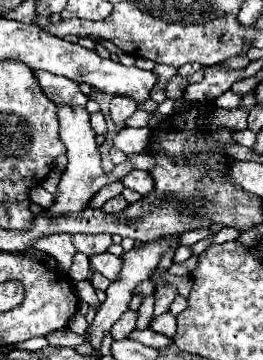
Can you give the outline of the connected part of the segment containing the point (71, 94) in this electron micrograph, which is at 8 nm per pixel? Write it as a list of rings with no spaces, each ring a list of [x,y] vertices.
[[[43,70],[41,72],[35,72],[35,78],[39,80],[45,96],[49,100],[53,100],[55,104],[75,104],[75,106],[85,106],[87,104],[87,96],[79,90],[79,86],[71,86],[71,80],[67,78],[61,78],[61,76],[53,76],[53,74],[45,74]]]

